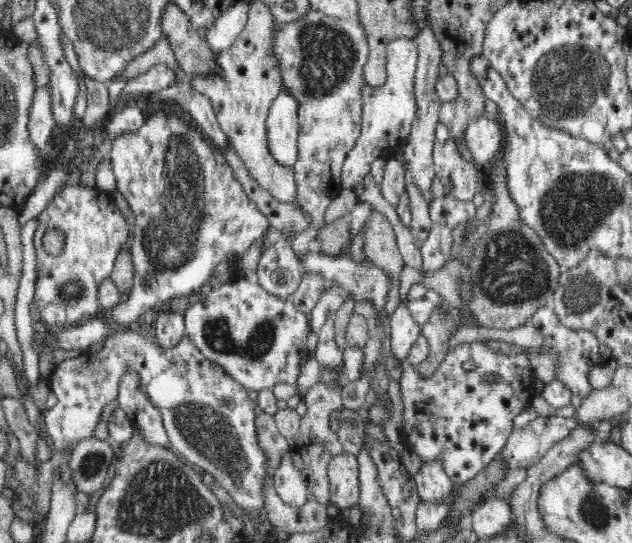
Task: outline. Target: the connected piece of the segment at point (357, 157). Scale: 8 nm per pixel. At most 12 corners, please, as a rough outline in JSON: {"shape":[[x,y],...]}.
{"shape":[[415,39],[387,44],[387,80],[362,90],[361,133],[341,170],[354,190],[394,158],[416,114]]}

